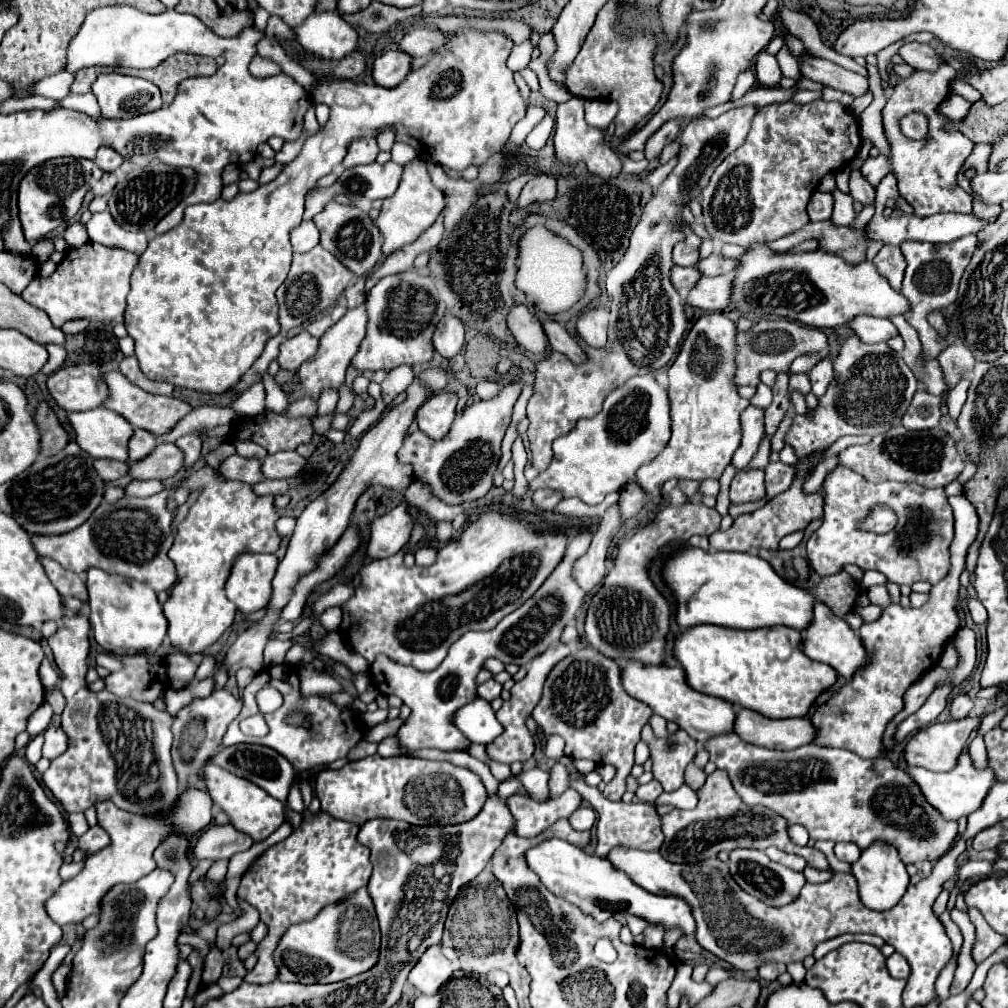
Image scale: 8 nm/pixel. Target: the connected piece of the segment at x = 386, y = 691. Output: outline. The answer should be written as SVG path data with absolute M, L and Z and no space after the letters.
M583 531L575 535L575 539L567 545L567 553L563 561L557 565L557 569L551 573L551 577L543 583L543 587L519 609L509 613L499 621L499 625L491 631L467 631L463 633L449 649L447 657L443 663L429 671L421 673L409 665L385 665L385 655L381 659L375 659L373 665L369 667L371 681L375 689L381 695L397 695L409 709L411 715L407 721L399 727L397 731L397 741L401 749L417 751L425 747L435 747L441 751L467 751L471 741L455 727L453 717L455 713L471 703L477 697L477 685L475 677L481 671L483 663L489 657L497 657L503 663L515 663L515 665L525 665L533 657L537 657L541 651L549 649L555 645L561 637L563 627L575 619L577 609L583 603L585 591L573 581L571 571L575 559L579 559L591 543L591 533Z

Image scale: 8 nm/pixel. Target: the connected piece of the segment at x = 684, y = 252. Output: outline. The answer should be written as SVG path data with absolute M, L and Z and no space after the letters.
M681 223L687 239L677 243L673 247L673 263L675 265L695 265L697 259L699 259L699 245L701 245L701 239L689 229L689 225Z

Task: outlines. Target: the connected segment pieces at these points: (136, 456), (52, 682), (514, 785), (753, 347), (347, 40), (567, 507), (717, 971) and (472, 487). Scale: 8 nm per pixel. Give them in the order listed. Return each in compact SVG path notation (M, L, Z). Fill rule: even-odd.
M137 429L133 439L129 441L129 459L133 463L145 459L155 449L155 445L157 445L157 437L155 435L151 435L145 429Z
M47 658L43 659L39 667L39 677L44 688L56 686L60 679L58 671Z
M513 779L513 781L505 781L505 783L501 783L499 787L497 787L497 799L501 799L501 801L505 801L507 797L511 797L517 789L521 787L521 783L517 781L517 779Z
M761 319L747 333L737 331L737 357L735 357L737 371L733 375L733 383L757 385L757 377L761 375L761 371L765 369L787 371L789 363L795 357L811 351L825 351L825 349L827 349L827 337L819 329L789 319Z
M313 11L293 33L303 49L325 59L341 59L357 49L357 31L335 11Z
M613 493L613 495L607 495L603 503L593 505L593 507L581 503L579 499L563 499L563 501L553 509L553 513L563 515L563 517L579 517L579 519L583 519L583 517L603 517L603 513L605 513L617 499L619 499L619 493Z
M713 967L713 969L709 971L709 975L707 975L707 983L711 983L713 987L715 987L717 983L721 983L721 981L727 981L727 979L731 979L731 973L725 971L723 967Z
M509 383L495 399L477 401L465 409L453 423L449 435L442 440L429 439L421 431L405 435L397 461L413 467L413 477L431 487L431 493L447 505L471 503L487 495L501 457L501 441L511 423L513 405L521 393L519 383Z

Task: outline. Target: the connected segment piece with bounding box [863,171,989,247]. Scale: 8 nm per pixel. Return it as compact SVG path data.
M890 171L875 188L875 214L873 219L867 223L865 231L865 239L867 241L881 241L883 245L895 245L899 247L905 241L927 241L927 243L951 243L957 241L965 235L975 235L979 233L989 221L973 215L973 213L937 213L931 217L917 217L917 215L901 215L901 217L883 217L882 200L888 200L892 194L898 194L897 180L892 171Z

